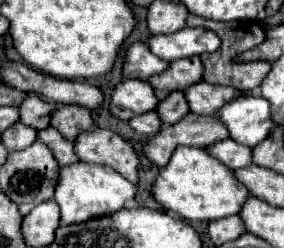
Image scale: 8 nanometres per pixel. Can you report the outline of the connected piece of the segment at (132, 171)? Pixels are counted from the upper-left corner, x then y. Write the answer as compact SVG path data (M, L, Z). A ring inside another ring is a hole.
M102 128L88 130L76 138L74 146L82 162L110 166L118 170L124 178L128 178L132 184L138 184L140 160L132 144L126 142L120 134Z

